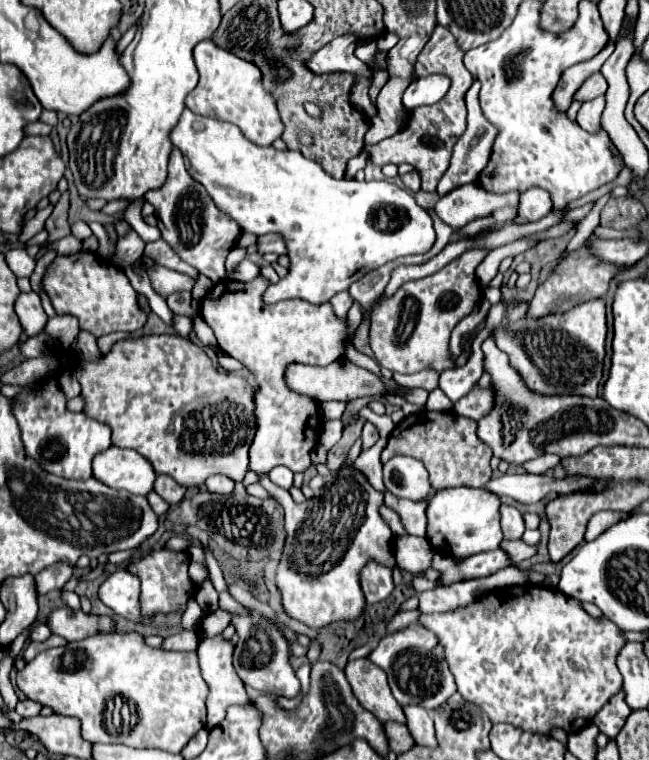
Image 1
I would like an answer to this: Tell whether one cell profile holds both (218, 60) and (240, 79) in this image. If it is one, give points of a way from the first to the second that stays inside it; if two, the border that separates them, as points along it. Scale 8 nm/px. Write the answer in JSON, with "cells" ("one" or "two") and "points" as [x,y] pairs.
{"cells":"one","points":[[228,71]]}

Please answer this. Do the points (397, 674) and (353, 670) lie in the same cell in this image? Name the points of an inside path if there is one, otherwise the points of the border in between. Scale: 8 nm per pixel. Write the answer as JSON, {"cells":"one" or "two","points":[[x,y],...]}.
{"cells":"two","points":[[367,657],[372,664],[375,664],[386,673],[392,694],[396,702],[403,707]]}

